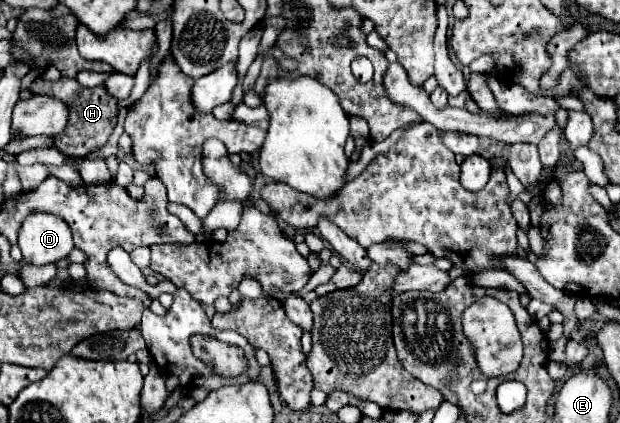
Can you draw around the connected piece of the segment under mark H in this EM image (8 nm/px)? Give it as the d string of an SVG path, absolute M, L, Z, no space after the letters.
M36 78L34 84L30 86L30 90L34 94L52 94L52 96L60 98L62 102L66 102L70 106L70 122L68 122L66 130L56 136L56 144L54 144L60 152L64 152L68 156L88 156L88 154L92 154L94 150L98 150L102 146L102 142L108 140L108 136L112 134L112 130L116 126L118 100L110 98L104 84L94 86L94 88L84 88L74 78L60 78L56 82Z

